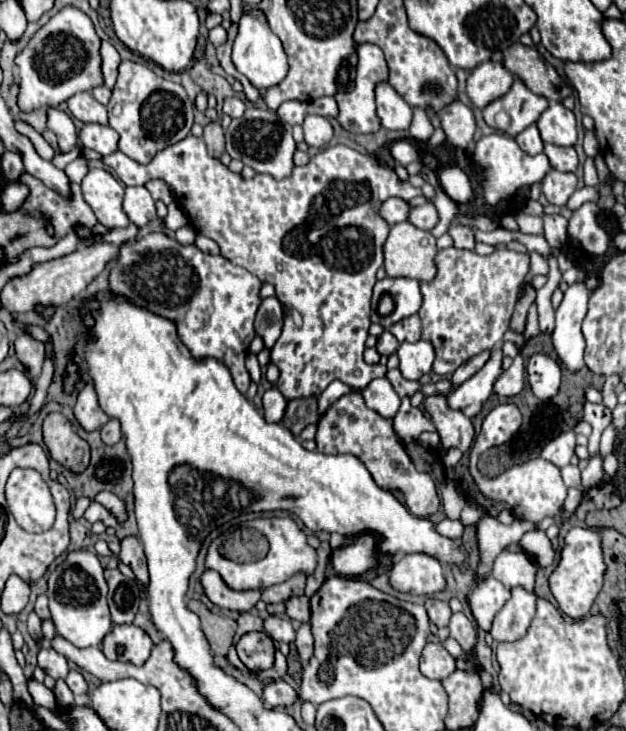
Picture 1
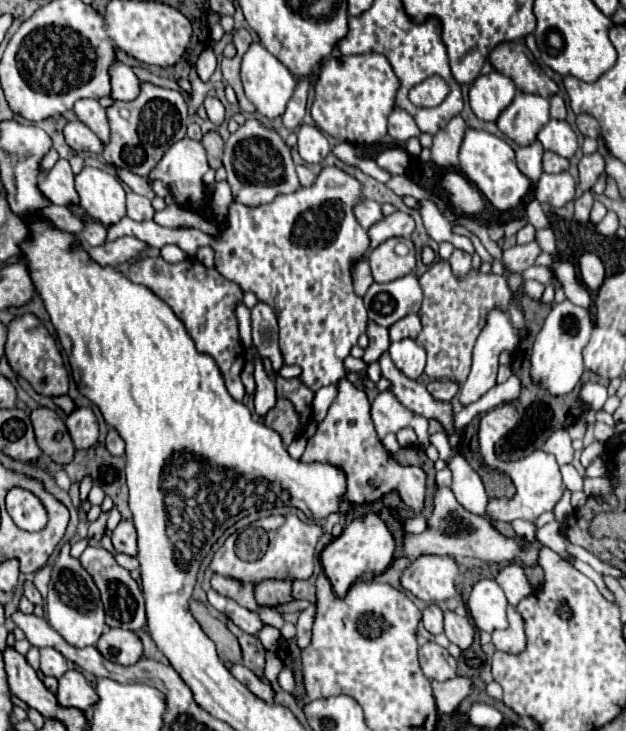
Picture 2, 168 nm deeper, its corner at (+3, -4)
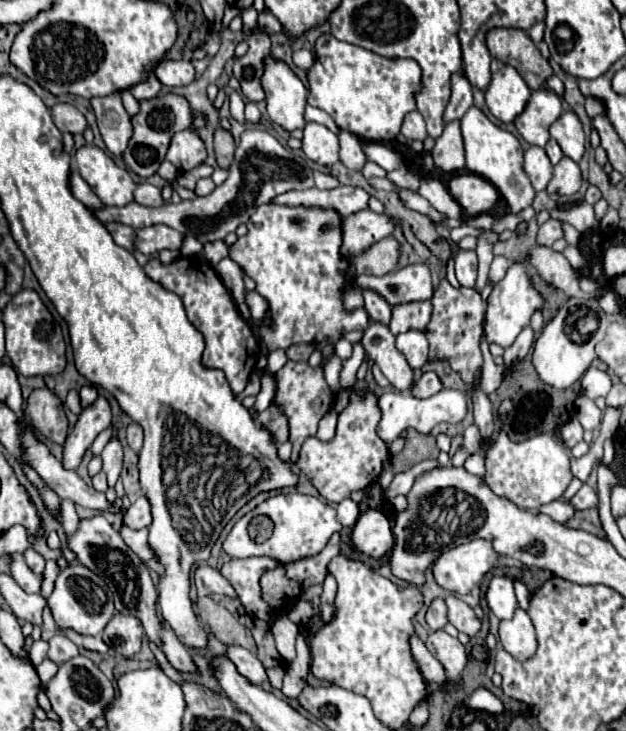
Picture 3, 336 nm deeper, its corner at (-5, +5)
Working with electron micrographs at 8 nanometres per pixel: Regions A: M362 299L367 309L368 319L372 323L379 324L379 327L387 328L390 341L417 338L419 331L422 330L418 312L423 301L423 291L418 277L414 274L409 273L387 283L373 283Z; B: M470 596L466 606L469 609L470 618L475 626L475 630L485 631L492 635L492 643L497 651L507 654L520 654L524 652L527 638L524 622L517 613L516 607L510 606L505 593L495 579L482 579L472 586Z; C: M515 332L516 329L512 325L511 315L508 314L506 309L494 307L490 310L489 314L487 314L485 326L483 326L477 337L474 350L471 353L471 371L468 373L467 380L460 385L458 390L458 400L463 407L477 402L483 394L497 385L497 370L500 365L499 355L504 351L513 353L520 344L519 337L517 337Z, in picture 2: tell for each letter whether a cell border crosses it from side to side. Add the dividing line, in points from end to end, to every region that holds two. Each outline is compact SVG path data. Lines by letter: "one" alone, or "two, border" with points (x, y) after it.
A: two, border (417, 313), (412, 312), (404, 315), (388, 329)
B: two, border (509, 605), (505, 612), (507, 626), (494, 631), (492, 634)
C: one

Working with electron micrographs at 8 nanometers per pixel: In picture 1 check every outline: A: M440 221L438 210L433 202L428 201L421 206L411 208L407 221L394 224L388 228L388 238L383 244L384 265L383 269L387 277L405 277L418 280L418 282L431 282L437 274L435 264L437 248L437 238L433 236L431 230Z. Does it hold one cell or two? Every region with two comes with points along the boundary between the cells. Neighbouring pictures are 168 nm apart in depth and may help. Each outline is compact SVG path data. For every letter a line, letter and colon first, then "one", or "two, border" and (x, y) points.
A: two, border (407, 221), (409, 220), (416, 227), (430, 231)

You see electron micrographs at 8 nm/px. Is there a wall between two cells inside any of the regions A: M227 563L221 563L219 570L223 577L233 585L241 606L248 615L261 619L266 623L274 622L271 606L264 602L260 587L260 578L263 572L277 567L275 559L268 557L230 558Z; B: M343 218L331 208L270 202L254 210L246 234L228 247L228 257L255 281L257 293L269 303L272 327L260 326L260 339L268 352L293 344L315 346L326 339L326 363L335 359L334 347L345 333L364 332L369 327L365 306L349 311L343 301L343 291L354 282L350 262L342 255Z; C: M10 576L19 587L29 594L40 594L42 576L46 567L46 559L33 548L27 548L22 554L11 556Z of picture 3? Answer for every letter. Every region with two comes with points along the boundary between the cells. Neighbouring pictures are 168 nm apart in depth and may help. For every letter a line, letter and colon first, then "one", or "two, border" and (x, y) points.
A: one
B: one
C: two, border (22, 554), (25, 563), (37, 575), (41, 576)

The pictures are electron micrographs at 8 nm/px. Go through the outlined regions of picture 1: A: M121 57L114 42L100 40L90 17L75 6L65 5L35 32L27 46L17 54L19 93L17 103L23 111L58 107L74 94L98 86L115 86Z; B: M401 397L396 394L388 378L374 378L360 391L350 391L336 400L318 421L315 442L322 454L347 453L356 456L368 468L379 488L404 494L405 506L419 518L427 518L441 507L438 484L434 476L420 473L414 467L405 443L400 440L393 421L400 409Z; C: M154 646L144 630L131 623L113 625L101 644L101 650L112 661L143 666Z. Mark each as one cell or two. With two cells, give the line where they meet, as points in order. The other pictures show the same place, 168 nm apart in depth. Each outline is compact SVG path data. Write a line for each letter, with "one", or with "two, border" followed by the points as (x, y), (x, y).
A: two, border (101, 41), (98, 45), (98, 55), (100, 57), (100, 73), (103, 84)
B: two, border (359, 391), (361, 398), (369, 407), (384, 417), (393, 418)
C: one

